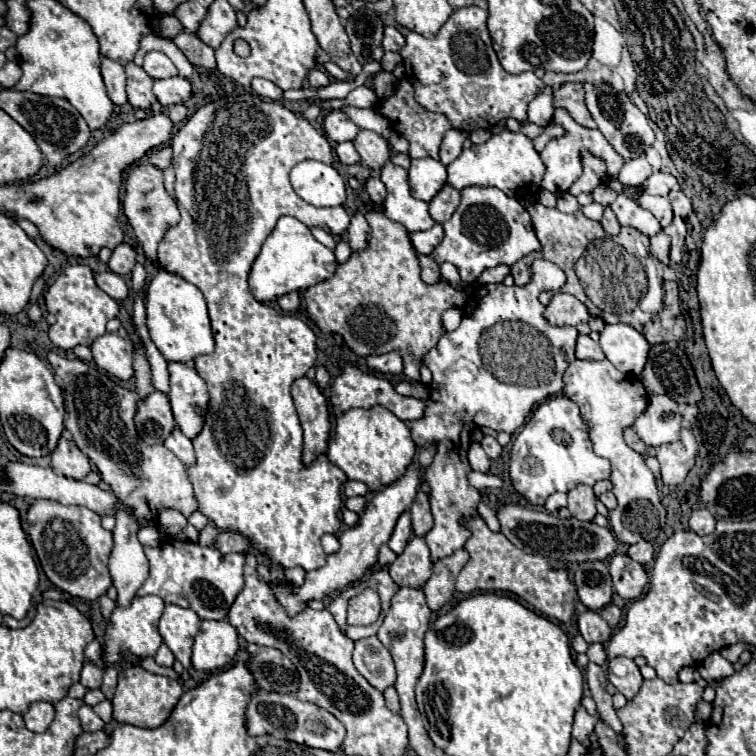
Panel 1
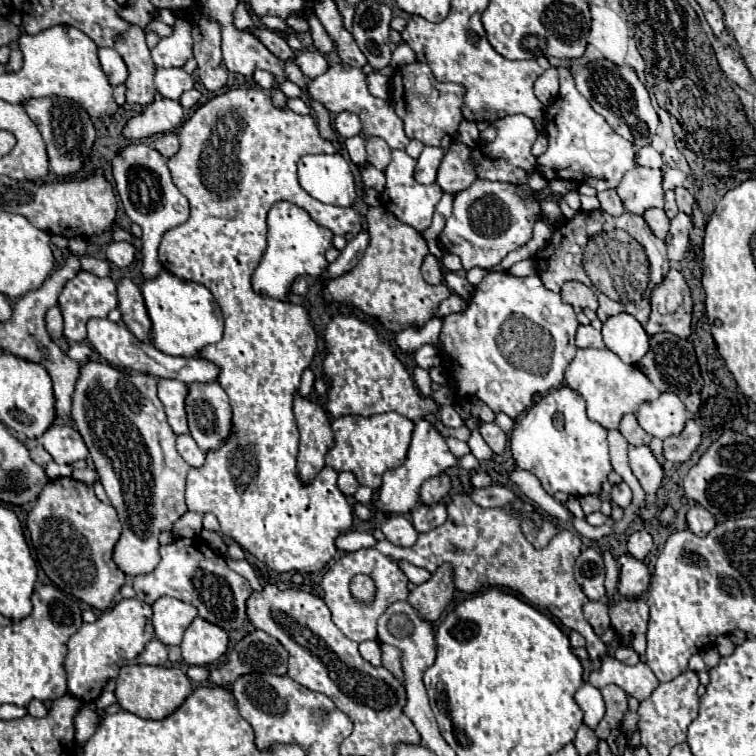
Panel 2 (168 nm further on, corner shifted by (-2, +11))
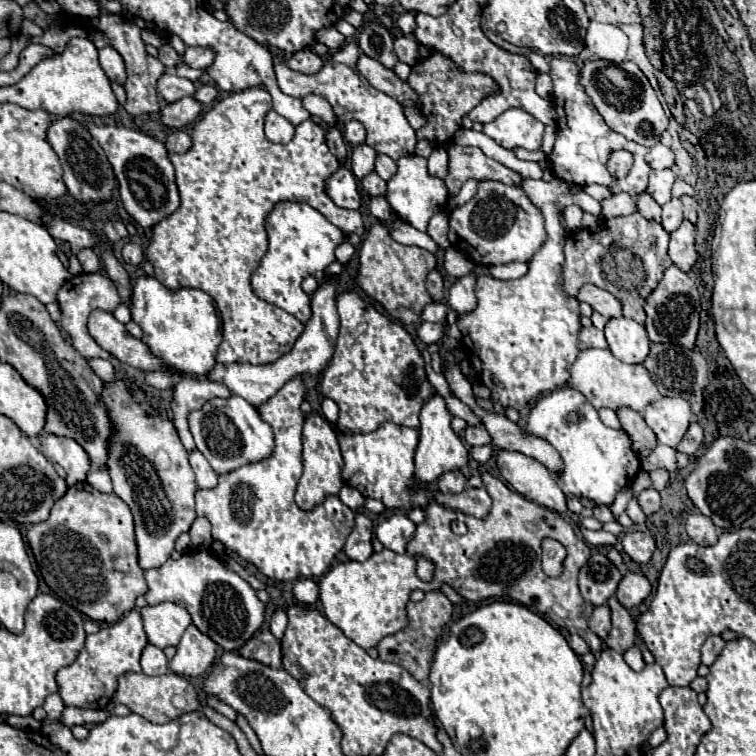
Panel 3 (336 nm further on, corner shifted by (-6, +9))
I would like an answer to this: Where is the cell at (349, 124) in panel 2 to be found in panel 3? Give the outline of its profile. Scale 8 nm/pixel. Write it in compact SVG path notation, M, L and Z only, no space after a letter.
M348 121L344 125L344 139L352 145L360 145L366 141L366 129L358 121Z

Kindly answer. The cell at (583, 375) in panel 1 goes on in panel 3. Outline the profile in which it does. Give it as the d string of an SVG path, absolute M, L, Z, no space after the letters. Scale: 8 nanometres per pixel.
M586 349L586 351L580 351L576 363L572 365L570 385L574 389L582 391L582 395L590 401L590 405L594 409L610 407L610 409L618 411L618 407L626 405L626 407L632 407L632 409L640 411L640 407L662 399L662 395L656 389L656 383L650 379L644 365L626 365L626 363L618 361L610 353L610 349Z

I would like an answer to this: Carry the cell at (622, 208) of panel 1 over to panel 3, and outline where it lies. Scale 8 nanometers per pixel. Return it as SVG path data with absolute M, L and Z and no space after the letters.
M662 169L662 171L652 171L650 173L650 183L648 183L648 189L650 195L660 203L668 203L670 201L670 189L672 189L672 183L676 181L676 173L672 169Z

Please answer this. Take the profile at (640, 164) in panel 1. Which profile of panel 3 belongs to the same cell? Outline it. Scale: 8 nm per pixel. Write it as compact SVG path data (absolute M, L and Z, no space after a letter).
M658 143L650 149L650 153L646 155L646 161L652 169L666 169L666 167L672 167L676 163L672 149L662 145L662 143Z

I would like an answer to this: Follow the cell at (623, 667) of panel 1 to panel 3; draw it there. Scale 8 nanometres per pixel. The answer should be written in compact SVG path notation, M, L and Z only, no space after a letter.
M630 647L630 649L624 653L624 659L626 659L626 663L628 663L634 671L642 671L642 667L646 665L638 647Z

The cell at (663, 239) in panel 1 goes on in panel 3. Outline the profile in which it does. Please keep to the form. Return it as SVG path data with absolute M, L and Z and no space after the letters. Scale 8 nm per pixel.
M646 191L638 195L638 199L636 199L636 207L638 207L638 211L640 211L646 219L660 221L660 205L658 205Z

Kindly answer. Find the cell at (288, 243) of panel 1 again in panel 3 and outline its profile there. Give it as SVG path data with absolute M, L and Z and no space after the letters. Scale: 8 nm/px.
M278 203L266 217L268 251L262 257L258 269L252 273L252 291L276 307L294 315L300 323L308 323L312 317L310 295L300 287L302 279L308 275L324 277L326 267L334 261L334 249L346 239L344 233L332 225L320 211L312 209L308 203Z

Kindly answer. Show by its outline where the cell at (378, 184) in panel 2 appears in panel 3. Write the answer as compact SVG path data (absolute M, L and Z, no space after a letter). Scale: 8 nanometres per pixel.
M368 173L366 177L360 179L362 189L370 195L370 197L378 197L378 195L386 195L386 181L382 181L378 177L378 173Z

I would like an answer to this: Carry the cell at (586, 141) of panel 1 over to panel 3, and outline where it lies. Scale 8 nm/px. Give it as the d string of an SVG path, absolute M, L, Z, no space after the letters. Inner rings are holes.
M552 57L550 59L550 77L554 83L554 101L558 111L562 111L562 117L558 119L558 139L554 145L550 159L552 171L558 179L574 183L574 185L590 185L590 183L598 183L598 185L608 185L612 187L614 193L630 193L632 197L640 195L646 185L648 185L648 175L650 175L650 165L646 163L646 153L648 147L638 145L634 141L628 141L624 135L612 131L606 121L602 119L602 115L596 111L596 107L592 105L590 97L586 95L582 83L580 83L580 69L574 61L562 59L562 57ZM616 149L628 149L634 153L636 161L634 167L630 169L630 173L620 179L614 181L606 169L606 161L610 157L610 151Z

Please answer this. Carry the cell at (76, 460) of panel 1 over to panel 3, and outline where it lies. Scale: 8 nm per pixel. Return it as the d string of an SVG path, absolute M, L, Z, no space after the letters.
M42 433L38 435L38 443L40 443L40 451L46 455L48 461L58 463L68 471L68 479L66 479L68 485L86 479L86 473L90 469L90 459L74 439Z

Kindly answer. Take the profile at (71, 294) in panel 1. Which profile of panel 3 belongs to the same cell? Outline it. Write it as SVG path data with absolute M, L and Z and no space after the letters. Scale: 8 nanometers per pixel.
M80 273L76 277L72 277L70 281L66 281L62 285L62 289L58 291L58 305L60 305L60 311L62 311L62 319L60 319L60 325L62 329L72 337L72 345L86 357L86 359L94 359L94 357L100 357L100 359L110 359L110 353L104 351L88 333L86 329L86 321L88 321L88 315L90 311L94 309L104 309L104 311L114 311L118 305L122 303L118 291L116 291L116 285L102 273Z

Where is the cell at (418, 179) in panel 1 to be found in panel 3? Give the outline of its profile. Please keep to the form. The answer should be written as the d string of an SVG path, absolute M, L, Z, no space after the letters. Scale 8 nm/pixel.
M442 147L434 149L434 153L428 159L428 171L430 171L430 175L438 175L440 179L446 177L446 173L448 173L448 153L446 153L446 149L442 149Z

